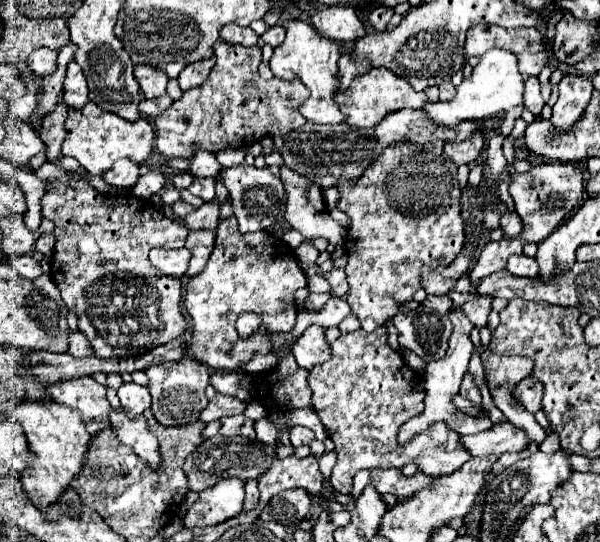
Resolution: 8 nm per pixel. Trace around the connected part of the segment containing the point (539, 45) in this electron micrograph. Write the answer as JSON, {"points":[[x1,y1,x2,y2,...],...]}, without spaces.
{"points":[[480,24,468,32,464,54,482,56,490,48,506,48,524,62,524,80,538,76,548,64,550,50,538,28,498,28,492,24]]}

